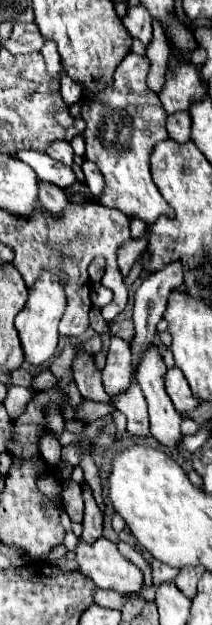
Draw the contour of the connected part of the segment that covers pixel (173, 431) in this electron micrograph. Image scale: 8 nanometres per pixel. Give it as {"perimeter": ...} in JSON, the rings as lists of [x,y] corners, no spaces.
{"perimeter":[[[152,346],[150,350],[144,352],[144,358],[138,362],[138,368],[136,368],[136,378],[148,402],[150,434],[160,444],[168,446],[172,452],[180,452],[182,416],[174,410],[174,404],[166,394],[164,376],[166,376],[164,360],[158,354],[158,348]]]}

